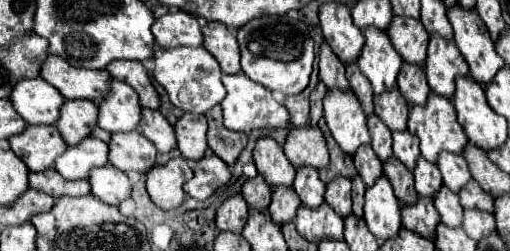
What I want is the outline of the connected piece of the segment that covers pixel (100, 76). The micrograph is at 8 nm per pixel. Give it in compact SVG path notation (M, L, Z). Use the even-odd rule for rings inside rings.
M48 55L40 67L40 77L60 91L64 99L90 99L98 101L106 95L110 75L106 71L90 71L70 67L62 57Z

